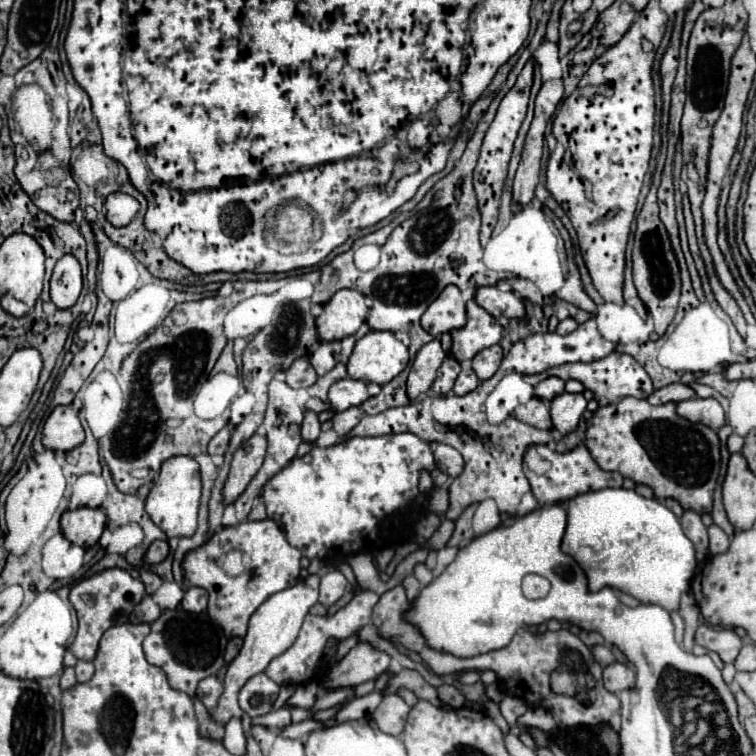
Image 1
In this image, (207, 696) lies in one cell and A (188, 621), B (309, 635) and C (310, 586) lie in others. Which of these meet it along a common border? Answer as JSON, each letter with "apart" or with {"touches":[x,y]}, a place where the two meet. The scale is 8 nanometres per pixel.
{"A":{"touches":[203,679]},"B":"apart","C":{"touches":[220,696]}}

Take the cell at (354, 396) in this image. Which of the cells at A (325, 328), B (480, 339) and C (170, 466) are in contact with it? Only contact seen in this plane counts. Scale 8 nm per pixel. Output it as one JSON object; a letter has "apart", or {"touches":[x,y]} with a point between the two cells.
{"A":"apart","B":"apart","C":"apart"}

